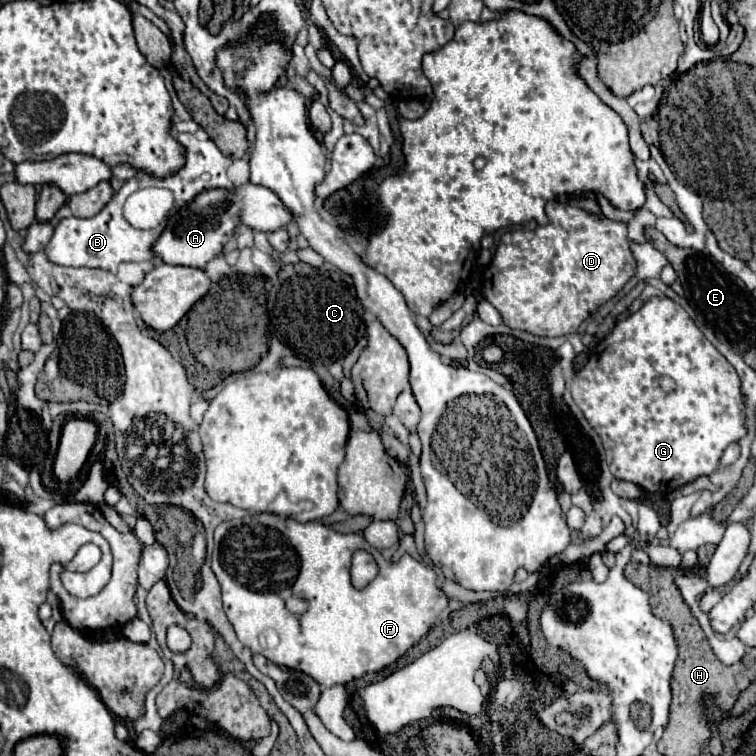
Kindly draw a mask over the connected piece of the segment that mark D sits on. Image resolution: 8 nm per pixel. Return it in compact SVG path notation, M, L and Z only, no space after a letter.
M556 200L546 204L546 216L548 224L544 226L536 226L534 230L512 230L500 238L496 254L485 268L483 296L500 312L502 322L510 328L534 336L568 336L576 332L592 312L616 296L634 274L636 262L628 248L624 222L570 204L558 204Z

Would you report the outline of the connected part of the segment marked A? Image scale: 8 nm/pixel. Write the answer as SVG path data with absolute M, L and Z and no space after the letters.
M242 184L234 190L204 190L202 194L198 194L198 198L194 198L194 202L178 208L168 218L164 232L154 242L154 256L166 264L204 270L210 260L218 258L224 252L226 242L234 238L240 224L250 230L274 232L278 228L284 228L288 222L292 222L292 214L284 208L280 198L264 186Z

